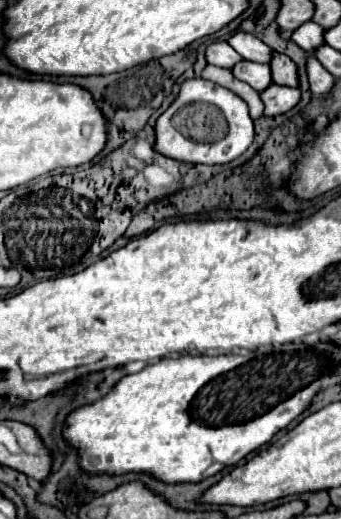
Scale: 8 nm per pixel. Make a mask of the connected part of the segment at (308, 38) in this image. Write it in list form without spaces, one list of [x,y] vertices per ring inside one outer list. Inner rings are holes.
[[[307,21],[305,25],[301,25],[301,29],[297,29],[293,33],[293,41],[303,47],[305,51],[315,51],[319,49],[321,45],[325,45],[325,29],[321,29],[321,25],[313,23],[313,21]]]

